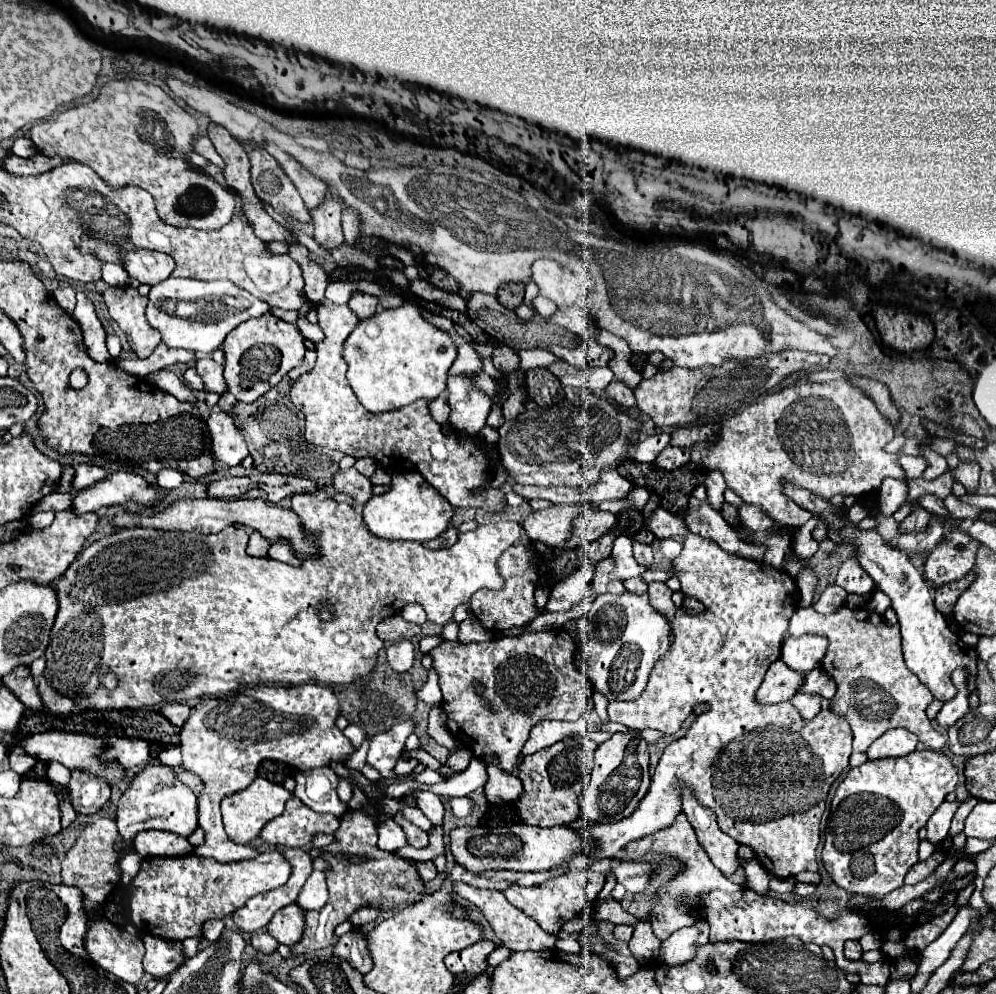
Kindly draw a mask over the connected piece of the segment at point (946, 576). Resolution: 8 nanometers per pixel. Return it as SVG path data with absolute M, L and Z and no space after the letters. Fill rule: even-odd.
M952 530L950 536L944 536L942 542L926 556L924 562L924 578L928 584L944 586L964 578L976 558L978 542L968 536L964 530Z

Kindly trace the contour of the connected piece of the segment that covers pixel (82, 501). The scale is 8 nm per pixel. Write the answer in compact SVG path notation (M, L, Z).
M116 472L108 480L102 480L86 490L76 492L72 510L76 514L84 514L96 512L100 506L124 504L128 500L134 500L138 504L156 504L160 498L162 496L148 488L144 478L140 478L138 474Z

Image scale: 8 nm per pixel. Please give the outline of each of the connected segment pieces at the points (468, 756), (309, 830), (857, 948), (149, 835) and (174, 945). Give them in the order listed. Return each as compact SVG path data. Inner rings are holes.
M460 750L460 752L450 752L450 758L448 758L446 764L450 768L458 770L458 772L464 772L468 768L470 760L472 760L472 752L470 750Z
M292 796L286 802L286 810L262 828L260 838L274 846L302 848L318 832L334 834L338 824L340 820L336 816L318 814L300 802L300 798Z
M848 940L848 942L844 944L844 956L846 956L848 960L860 960L862 958L862 953L863 950L858 940Z
M148 830L140 832L134 838L134 848L142 858L168 858L168 856L188 856L192 854L194 846L176 834Z
M142 934L142 942L146 946L144 970L154 978L166 978L184 962L182 942L166 942L152 934Z

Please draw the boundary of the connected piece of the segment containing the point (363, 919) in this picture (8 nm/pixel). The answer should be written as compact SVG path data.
M360 908L350 916L350 922L356 926L372 926L372 922L378 918L378 910L374 908Z

